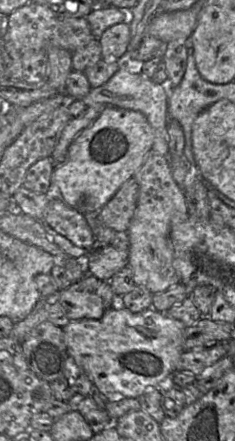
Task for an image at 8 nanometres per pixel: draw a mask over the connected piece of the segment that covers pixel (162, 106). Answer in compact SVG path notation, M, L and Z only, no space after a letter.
M121 66L106 83L99 87L91 88L89 93L84 96L81 101L86 107L94 104L105 104L141 112L146 117L154 132L152 150L164 157L168 157L168 106L166 84L152 82L150 79L141 75L137 68Z

